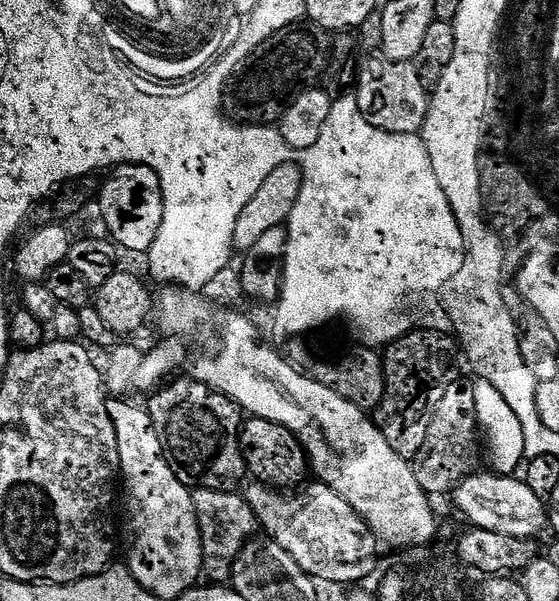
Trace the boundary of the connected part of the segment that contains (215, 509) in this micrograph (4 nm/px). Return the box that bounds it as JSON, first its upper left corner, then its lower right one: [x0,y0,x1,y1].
[192,489,258,583]

